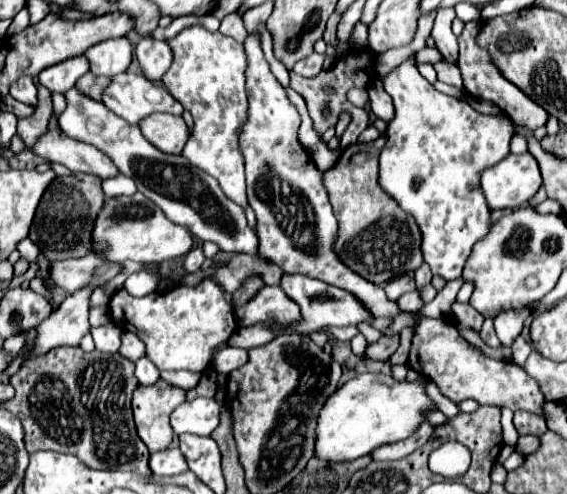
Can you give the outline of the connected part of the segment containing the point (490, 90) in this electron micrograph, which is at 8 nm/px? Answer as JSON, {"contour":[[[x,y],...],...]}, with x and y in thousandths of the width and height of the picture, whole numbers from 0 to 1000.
{"contour":[[[836,38],[825,43],[818,63],[808,71],[808,91],[811,91],[811,107],[808,107],[808,136],[815,144],[815,160],[818,160],[818,180],[850,204],[864,204],[871,213],[882,217],[882,225],[889,225],[907,249],[931,257],[935,265],[942,265],[945,257],[959,257],[966,245],[966,229],[942,209],[938,200],[931,200],[931,192],[924,192],[924,184],[917,184],[910,172],[896,168],[896,160],[889,160],[889,152],[882,152],[882,140],[875,136],[875,128],[868,128],[861,103],[847,99],[847,91],[840,87],[840,71],[847,67],[850,55],[850,38]]]}

